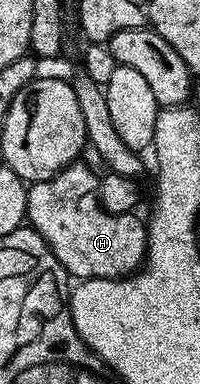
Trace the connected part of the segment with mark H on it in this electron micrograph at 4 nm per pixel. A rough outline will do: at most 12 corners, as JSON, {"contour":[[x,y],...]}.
{"contour":[[82,163],[28,186],[27,221],[73,279],[137,272],[147,225]]}

